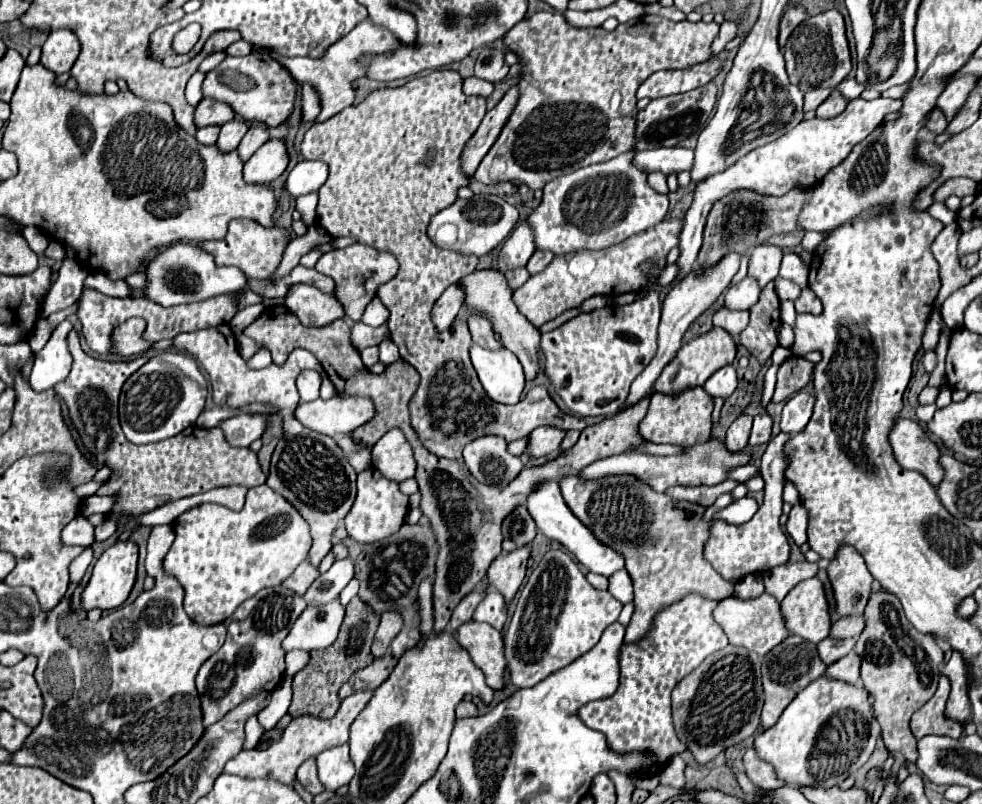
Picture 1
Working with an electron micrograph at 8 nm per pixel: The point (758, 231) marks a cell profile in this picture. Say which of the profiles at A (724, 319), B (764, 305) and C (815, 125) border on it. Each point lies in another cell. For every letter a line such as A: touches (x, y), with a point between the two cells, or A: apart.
A: apart
B: apart
C: touches (737, 191)

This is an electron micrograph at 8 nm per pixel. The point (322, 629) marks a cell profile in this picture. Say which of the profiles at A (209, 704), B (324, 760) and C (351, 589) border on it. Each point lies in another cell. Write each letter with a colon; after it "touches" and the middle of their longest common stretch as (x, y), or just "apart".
A: touches (290, 628)
B: apart
C: touches (340, 602)

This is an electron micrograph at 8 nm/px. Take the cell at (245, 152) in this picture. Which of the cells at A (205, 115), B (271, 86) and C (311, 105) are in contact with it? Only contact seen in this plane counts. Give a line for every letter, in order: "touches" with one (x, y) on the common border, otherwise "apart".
A: apart
B: touches (259, 123)
C: apart

